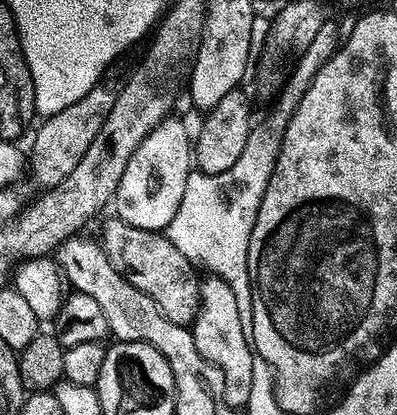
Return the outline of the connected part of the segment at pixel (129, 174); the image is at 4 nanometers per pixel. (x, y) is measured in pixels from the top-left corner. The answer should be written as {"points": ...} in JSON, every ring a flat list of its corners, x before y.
{"points":[[165,118,161,124,154,126,154,130,150,130,150,134,146,134,146,138,138,146,138,150,134,150,130,162,126,162,122,182,118,182,114,201,115,215,130,226,138,226,142,230,158,232,167,227,178,211,178,204,182,200,188,173,194,168,194,144,190,139,190,132,188,136,187,126,180,120,172,119]]}

